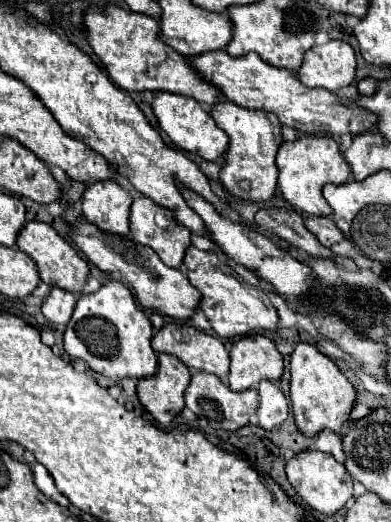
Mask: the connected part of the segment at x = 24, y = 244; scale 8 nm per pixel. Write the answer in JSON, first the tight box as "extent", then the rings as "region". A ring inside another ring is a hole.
{"extent":[17,222,89,294],"region":[[[27,222],[17,236],[17,248],[23,250],[37,266],[39,276],[45,284],[63,288],[73,294],[81,294],[89,276],[89,264],[79,256],[79,252],[65,242],[49,224],[43,222]]]}

